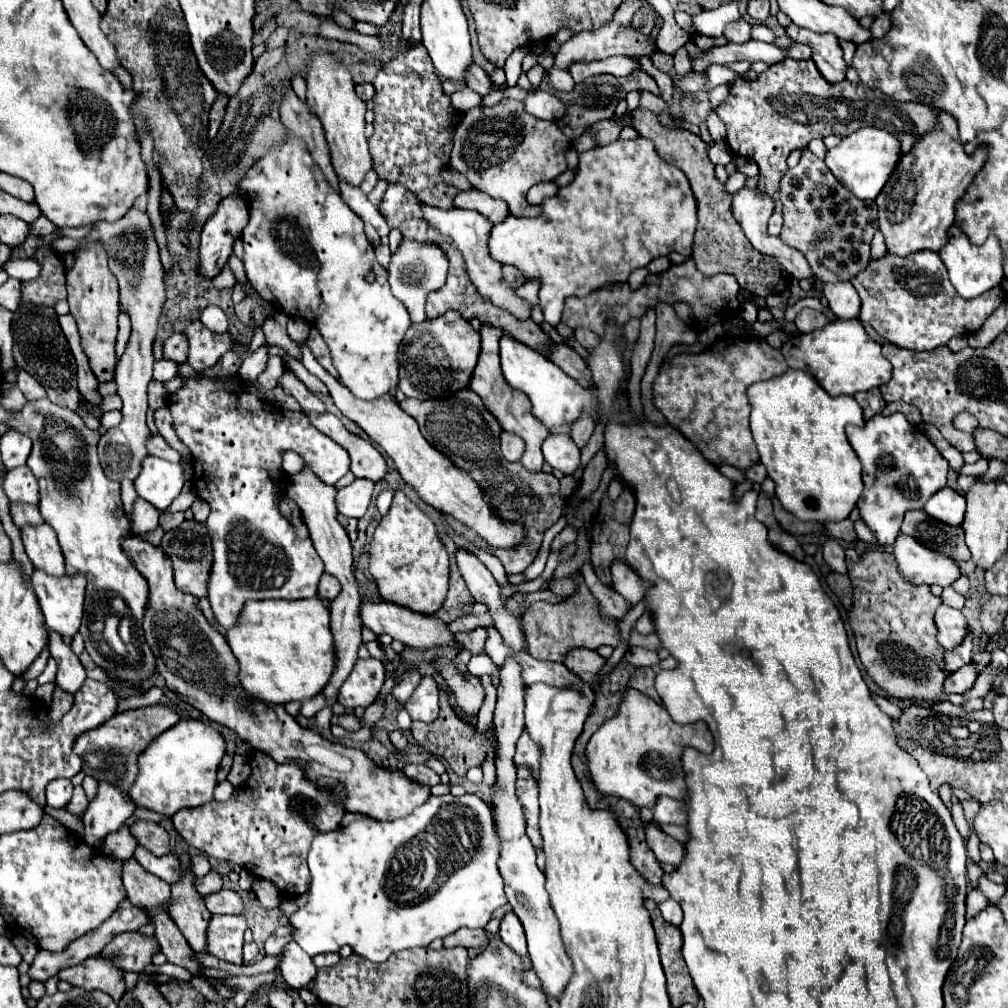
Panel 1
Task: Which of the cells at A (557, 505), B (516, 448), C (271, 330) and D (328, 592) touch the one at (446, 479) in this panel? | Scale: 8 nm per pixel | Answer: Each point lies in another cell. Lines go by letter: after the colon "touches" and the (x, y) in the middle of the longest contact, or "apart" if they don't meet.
A: touches (475, 482)
B: apart
C: touches (301, 352)
D: apart

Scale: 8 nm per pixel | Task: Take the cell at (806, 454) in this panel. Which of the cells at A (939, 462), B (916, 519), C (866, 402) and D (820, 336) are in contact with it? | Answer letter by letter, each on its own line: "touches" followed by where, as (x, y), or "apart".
A: touches (856, 455)
B: apart
C: touches (860, 407)
D: touches (819, 383)

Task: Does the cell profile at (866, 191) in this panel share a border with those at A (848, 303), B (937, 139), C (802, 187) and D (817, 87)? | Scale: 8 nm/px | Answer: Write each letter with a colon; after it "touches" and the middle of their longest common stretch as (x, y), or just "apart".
A: apart
B: touches (889, 177)
C: touches (843, 185)
D: touches (879, 128)

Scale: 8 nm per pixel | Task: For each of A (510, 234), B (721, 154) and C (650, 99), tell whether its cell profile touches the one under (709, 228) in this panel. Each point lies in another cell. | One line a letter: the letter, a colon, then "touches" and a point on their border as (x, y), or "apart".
A: touches (687, 180)
B: touches (709, 157)
C: touches (648, 110)

